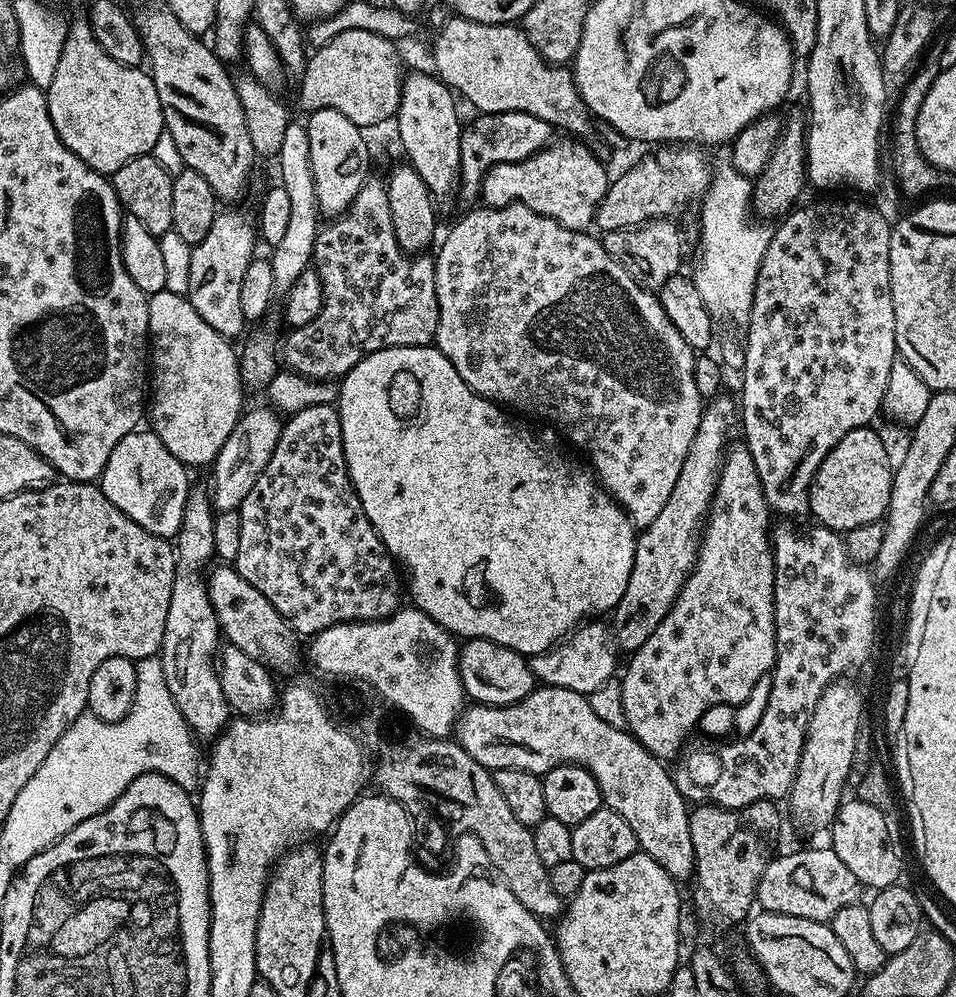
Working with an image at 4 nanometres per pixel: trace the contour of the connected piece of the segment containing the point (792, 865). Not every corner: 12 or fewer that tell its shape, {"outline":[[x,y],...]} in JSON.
{"outline":[[831,846],[768,861],[765,912],[830,922],[862,885]]}

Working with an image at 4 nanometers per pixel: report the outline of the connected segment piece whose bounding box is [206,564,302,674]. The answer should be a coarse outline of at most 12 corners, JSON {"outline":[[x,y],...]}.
{"outline":[[220,564],[207,575],[221,633],[269,671],[302,658],[270,600]]}

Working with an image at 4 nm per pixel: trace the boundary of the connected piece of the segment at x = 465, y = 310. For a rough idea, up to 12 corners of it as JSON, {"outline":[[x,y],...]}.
{"outline":[[476,206],[435,348],[549,420],[640,530],[705,401],[587,231]]}

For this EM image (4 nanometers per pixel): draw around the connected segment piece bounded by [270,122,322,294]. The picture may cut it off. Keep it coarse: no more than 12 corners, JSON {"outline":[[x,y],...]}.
{"outline":[[290,122],[274,157],[290,197],[290,223],[271,249],[283,294],[312,264],[322,214],[310,138]]}

